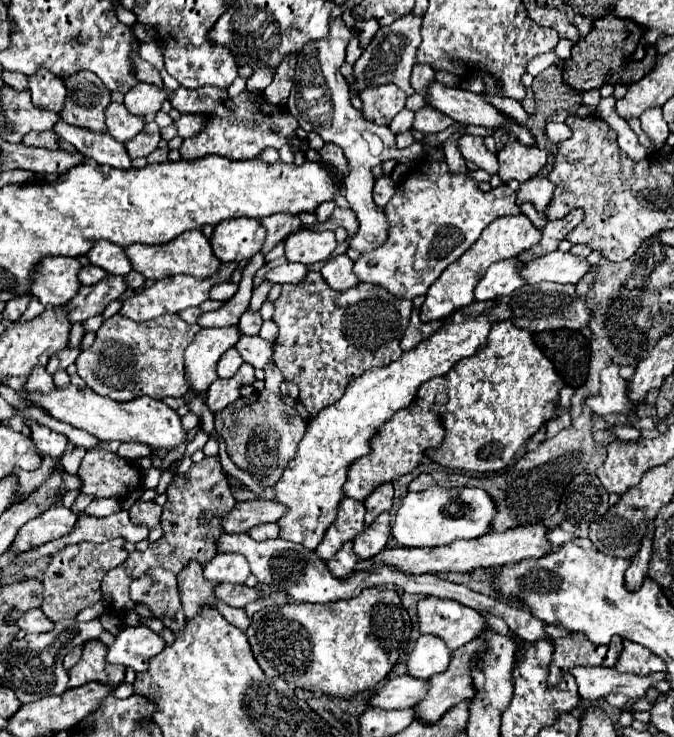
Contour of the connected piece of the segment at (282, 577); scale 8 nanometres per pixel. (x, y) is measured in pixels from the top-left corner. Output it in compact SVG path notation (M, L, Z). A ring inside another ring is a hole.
M222 534L216 542L218 552L238 552L242 556L246 556L252 574L258 578L258 582L264 582L272 588L278 588L282 592L288 594L290 602L334 602L334 600L342 600L342 598L354 598L358 596L364 588L370 586L400 586L404 592L408 594L426 594L426 596L438 596L438 598L450 598L456 600L468 608L474 610L486 610L494 616L500 616L514 634L518 634L522 640L526 642L534 642L538 638L546 638L552 640L544 628L542 628L542 620L534 618L534 614L530 614L524 608L514 608L508 602L502 600L494 600L488 598L484 594L472 592L468 586L462 584L452 584L448 580L442 580L438 576L432 574L424 574L424 576L410 576L410 574L402 574L398 570L392 570L388 566L380 566L374 568L370 572L356 572L350 578L334 578L332 572L326 568L326 564L316 556L316 552L306 550L302 544L294 544L294 542L286 542L286 540L264 540L264 542L256 542L252 540L248 534Z

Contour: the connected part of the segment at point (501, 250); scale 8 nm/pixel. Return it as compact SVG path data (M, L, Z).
M524 214L496 218L486 230L482 230L478 242L474 242L474 246L458 262L452 262L442 272L442 276L430 286L430 290L426 292L426 300L424 300L422 308L420 308L420 320L422 322L444 320L450 312L472 304L474 302L474 288L476 288L478 280L482 278L482 274L486 274L488 266L498 262L498 260L516 258L520 252L534 248L538 244L538 240L540 240L540 234L542 232Z

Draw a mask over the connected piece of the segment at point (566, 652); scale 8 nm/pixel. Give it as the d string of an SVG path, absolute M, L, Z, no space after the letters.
M568 634L566 638L556 638L554 640L554 654L552 654L552 662L548 666L548 684L556 686L560 682L560 676L566 674L570 668L574 666L614 666L614 662L618 660L622 652L622 638L614 636L610 644L606 646L598 646L592 644L588 638L584 638L582 634Z

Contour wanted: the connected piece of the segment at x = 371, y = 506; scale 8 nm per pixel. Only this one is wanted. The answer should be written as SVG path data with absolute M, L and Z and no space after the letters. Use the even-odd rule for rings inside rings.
M380 484L366 500L366 524L372 524L374 518L380 512L388 512L392 508L392 498L394 498L394 488L392 484Z

